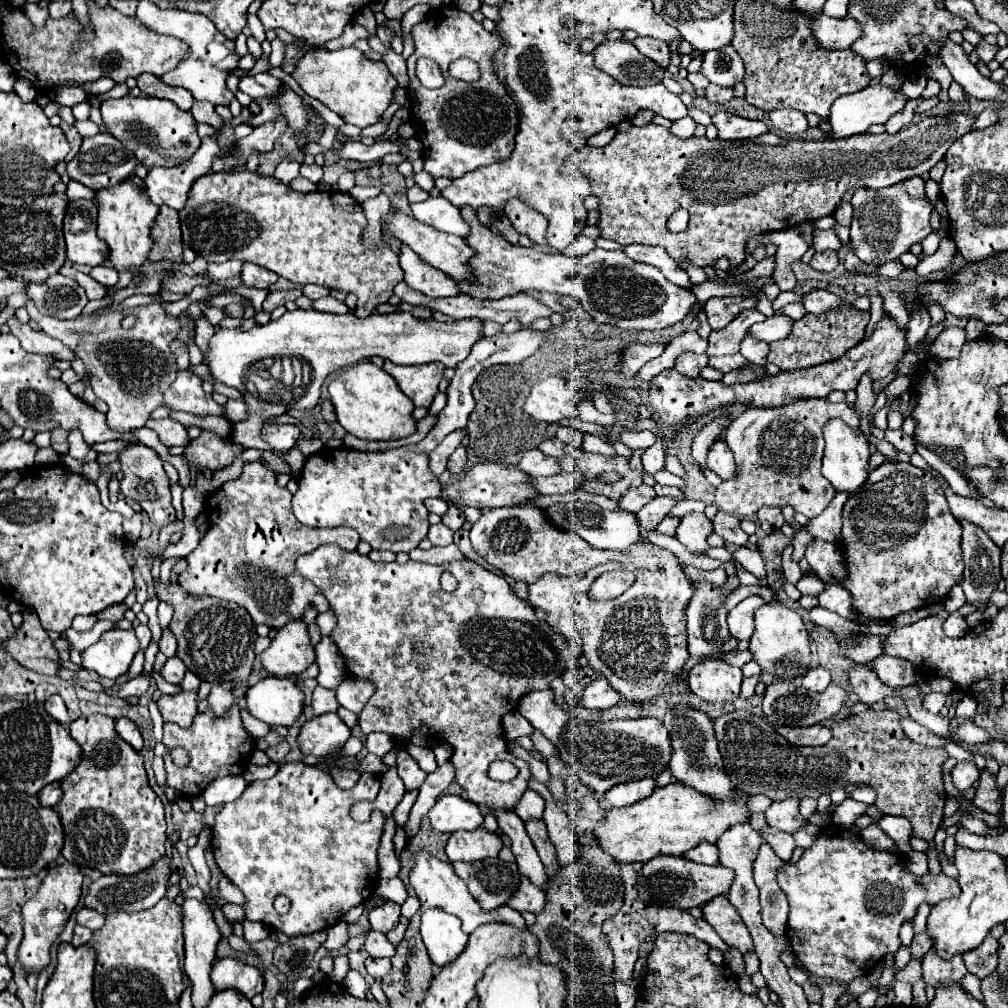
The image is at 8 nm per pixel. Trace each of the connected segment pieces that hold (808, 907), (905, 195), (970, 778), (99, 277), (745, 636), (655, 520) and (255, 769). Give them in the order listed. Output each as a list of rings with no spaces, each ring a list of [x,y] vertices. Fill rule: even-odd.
[[[828,827],[822,829],[810,849],[806,849],[796,865],[786,863],[778,871],[778,881],[782,891],[788,897],[790,907],[788,915],[788,932],[794,955],[806,965],[814,975],[852,981],[867,975],[874,965],[888,953],[900,949],[900,927],[904,921],[912,921],[922,903],[936,905],[942,899],[960,895],[958,881],[946,877],[944,873],[922,877],[912,875],[906,865],[900,861],[900,855],[888,851],[878,851],[868,847],[860,835],[850,833],[850,829]]]
[[[906,179],[906,183],[896,183],[886,189],[858,189],[852,195],[854,219],[850,227],[850,243],[854,253],[864,263],[882,265],[888,261],[898,261],[902,253],[910,249],[910,245],[922,241],[930,229],[930,213],[932,205],[926,199],[924,179]]]
[[[958,763],[952,769],[952,781],[958,791],[966,791],[968,787],[972,787],[978,781],[978,777],[980,777],[980,771],[974,763]]]
[[[102,265],[94,267],[94,269],[92,269],[92,273],[90,273],[90,277],[92,277],[92,279],[96,279],[98,283],[106,285],[106,287],[112,287],[112,285],[116,285],[116,283],[118,283],[118,271],[108,269],[108,267],[102,267]]]
[[[750,595],[742,603],[738,603],[730,613],[728,613],[728,629],[730,633],[740,639],[748,641],[752,631],[754,631],[754,611],[764,603],[760,595]]]
[[[658,495],[658,497],[652,499],[648,505],[644,505],[644,507],[636,513],[636,517],[638,517],[638,527],[640,527],[642,535],[644,535],[646,531],[654,529],[654,527],[670,513],[670,509],[672,509],[678,501],[680,501],[678,497],[668,497],[668,495],[660,497],[660,495]]]
[[[273,761],[265,766],[248,764],[248,767],[246,767],[242,775],[249,784],[256,780],[269,779],[273,777],[277,773],[278,769],[279,765]]]

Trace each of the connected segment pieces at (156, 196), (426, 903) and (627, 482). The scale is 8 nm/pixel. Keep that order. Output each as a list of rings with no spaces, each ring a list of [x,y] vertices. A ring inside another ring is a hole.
[[[218,135],[216,137],[204,137],[200,149],[190,157],[186,165],[164,169],[164,167],[152,167],[148,171],[148,177],[144,179],[144,189],[148,197],[156,205],[168,205],[176,211],[180,211],[188,199],[188,191],[192,183],[210,171],[212,161],[218,157]]]
[[[426,851],[416,853],[414,861],[416,861],[416,865],[410,871],[410,885],[414,887],[422,907],[438,907],[438,909],[442,909],[442,911],[446,911],[450,915],[460,917],[462,929],[466,933],[472,933],[482,923],[512,923],[512,925],[516,925],[520,929],[526,927],[522,915],[518,911],[514,911],[512,907],[508,907],[508,905],[506,907],[496,907],[494,911],[482,911],[480,903],[474,901],[474,897],[466,889],[466,883],[462,883],[462,879],[454,873],[450,863],[442,863],[442,861],[438,861],[436,857],[432,857]]]
[[[576,453],[570,457],[562,457],[562,473],[572,473],[582,471],[586,477],[586,485],[584,489],[588,493],[600,493],[606,495],[610,499],[620,499],[620,495],[630,487],[630,485],[640,485],[642,483],[642,473],[640,471],[632,471],[628,467],[628,459],[626,457],[604,457],[604,455],[586,455],[586,453]],[[606,471],[614,471],[620,475],[618,481],[614,483],[604,483],[600,479],[602,473]]]

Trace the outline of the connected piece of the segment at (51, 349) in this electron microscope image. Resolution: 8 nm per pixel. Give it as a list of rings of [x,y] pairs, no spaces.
[[[16,317],[10,319],[10,333],[20,339],[20,345],[30,353],[42,353],[42,355],[54,355],[62,361],[72,361],[76,355],[62,345],[58,339],[50,339],[44,331],[36,331],[30,325],[20,323]]]

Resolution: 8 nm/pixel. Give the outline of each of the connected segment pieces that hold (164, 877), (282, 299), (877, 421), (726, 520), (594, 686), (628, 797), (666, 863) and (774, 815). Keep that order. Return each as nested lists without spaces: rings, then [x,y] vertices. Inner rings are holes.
[[[162,855],[162,859],[158,859],[158,863],[150,865],[146,871],[140,871],[134,875],[102,875],[100,879],[96,879],[90,885],[84,903],[86,903],[86,907],[96,909],[102,915],[120,911],[120,905],[122,905],[122,911],[150,909],[164,897],[168,883],[170,883],[170,875],[172,875],[170,861],[166,859],[166,855]]]
[[[292,289],[292,291],[272,291],[272,293],[266,297],[266,301],[264,301],[264,305],[262,305],[262,311],[272,313],[276,307],[284,305],[284,303],[290,301],[290,299],[298,299],[300,295],[302,295],[300,289]]]
[[[891,397],[891,398],[887,399],[885,406],[875,414],[874,424],[877,428],[879,428],[883,431],[885,431],[888,428],[887,415],[889,412],[889,405],[895,399],[896,399],[896,397]]]
[[[718,511],[712,519],[712,525],[714,525],[714,533],[718,533],[724,541],[734,543],[734,545],[748,543],[748,535],[740,529],[740,519]]]
[[[598,677],[594,679],[586,691],[584,691],[584,701],[582,705],[586,709],[610,709],[620,701],[618,691],[614,691],[614,687],[610,687],[610,683],[606,683],[606,679]]]
[[[644,777],[640,781],[630,781],[630,783],[620,783],[600,795],[598,803],[602,809],[614,809],[614,807],[626,807],[632,805],[640,799],[646,799],[656,787],[656,781],[650,777]]]
[[[658,855],[652,861],[648,861],[640,873],[638,899],[642,899],[648,905],[658,905],[658,907],[660,905],[678,907],[678,909],[700,907],[718,895],[728,895],[732,879],[734,879],[734,871],[722,867],[720,863],[710,867],[710,865],[688,861],[684,857]]]
[[[786,799],[786,801],[774,801],[766,811],[766,821],[770,827],[786,833],[796,833],[804,825],[814,824],[822,826],[823,819],[819,813],[814,812],[808,819],[800,815],[798,811],[798,799]]]

